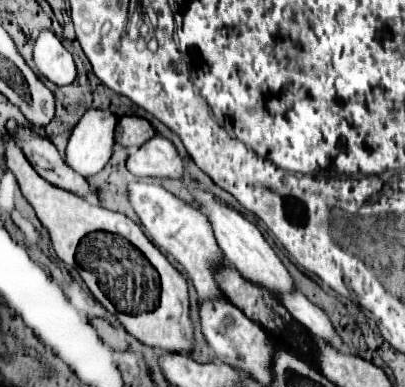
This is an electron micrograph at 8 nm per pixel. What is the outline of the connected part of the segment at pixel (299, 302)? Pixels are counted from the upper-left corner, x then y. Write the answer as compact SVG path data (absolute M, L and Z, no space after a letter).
M301 291L281 293L279 299L281 299L283 307L285 307L303 327L307 327L315 337L319 335L319 337L325 339L327 343L333 341L335 329L333 329L329 317L327 317L317 305L313 305Z

